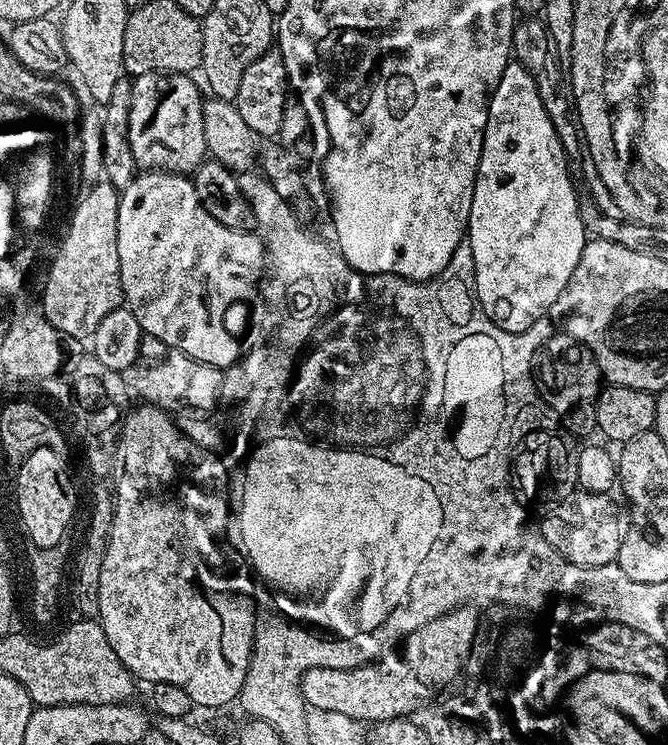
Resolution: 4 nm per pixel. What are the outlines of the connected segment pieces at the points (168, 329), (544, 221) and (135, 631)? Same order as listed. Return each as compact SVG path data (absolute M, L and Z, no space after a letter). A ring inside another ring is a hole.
M144 170L122 189L118 206L118 262L123 303L138 318L141 333L153 336L158 343L165 344L165 349L227 370L263 341L260 339L264 336L264 242L255 231L230 230L218 218L206 214L206 206L202 206L198 190L194 190L187 175Z
M510 62L506 70L502 70L502 78L490 98L488 107L488 121L484 131L482 142L482 158L478 162L478 174L474 182L474 198L470 206L470 218L468 219L468 231L466 243L474 254L474 278L476 279L474 291L476 303L484 313L489 316L502 330L507 332L525 332L534 322L545 319L555 304L563 297L566 286L570 282L570 274L574 274L574 266L578 266L578 258L582 258L582 250L586 243L582 218L580 217L580 196L572 185L573 173L569 169L568 158L564 153L562 142L555 133L554 123L546 114L542 99L538 96L538 87L535 86L534 78L523 68L520 63Z
M141 403L140 408L133 407L131 411L125 415L123 420L123 433L122 433L122 459L118 464L118 475L114 480L114 493L115 504L113 506L113 522L112 529L108 532L108 545L106 546L106 554L102 558L102 574L98 574L98 619L102 630L106 634L106 642L110 642L110 646L114 646L114 654L118 654L118 658L128 667L129 672L133 677L139 678L140 676L147 682L157 684L158 682L170 682L174 686L180 687L182 690L186 690L186 694L190 694L193 705L199 706L200 704L204 708L220 708L223 704L228 704L237 699L242 690L242 682L246 682L246 670L248 669L248 663L252 660L252 643L256 637L256 585L257 581L252 575L252 569L249 568L247 560L232 547L228 531L228 517L230 515L230 491L228 482L228 470L224 465L223 459L215 451L203 448L200 444L195 444L178 425L175 424L173 417L169 413L163 412L161 408L156 408L153 404Z

